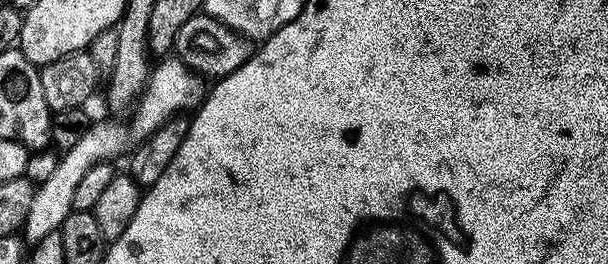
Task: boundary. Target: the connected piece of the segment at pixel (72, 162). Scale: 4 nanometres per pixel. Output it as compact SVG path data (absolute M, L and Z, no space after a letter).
M92 123L89 134L85 134L85 138L81 138L81 143L73 146L73 150L69 150L60 159L53 178L49 178L49 182L36 187L33 206L29 210L29 218L25 225L26 243L31 246L40 244L43 239L49 238L49 234L60 231L64 222L71 217L75 207L77 186L85 178L85 174L89 174L89 170L99 164L115 162L122 152L123 128L121 125Z

